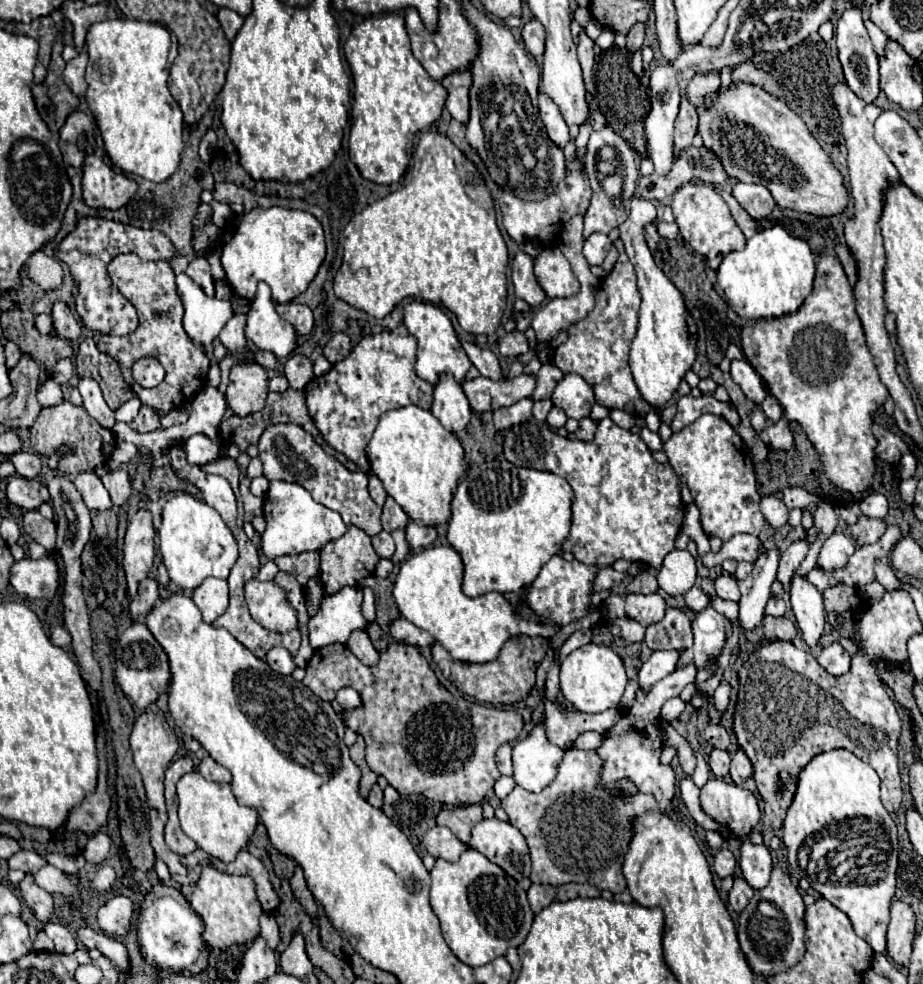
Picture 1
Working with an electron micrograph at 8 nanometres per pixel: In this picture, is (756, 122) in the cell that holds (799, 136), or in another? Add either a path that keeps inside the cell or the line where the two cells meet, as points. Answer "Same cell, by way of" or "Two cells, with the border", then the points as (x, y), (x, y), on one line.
Same cell, by way of (778, 134)

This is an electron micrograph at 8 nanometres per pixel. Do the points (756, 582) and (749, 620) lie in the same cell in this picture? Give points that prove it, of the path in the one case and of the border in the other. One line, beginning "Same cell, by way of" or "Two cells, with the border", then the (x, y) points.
Same cell, by way of (752, 601)

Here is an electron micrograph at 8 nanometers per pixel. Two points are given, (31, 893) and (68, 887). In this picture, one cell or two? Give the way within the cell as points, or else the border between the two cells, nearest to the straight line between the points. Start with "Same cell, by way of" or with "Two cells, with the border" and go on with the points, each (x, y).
Two cells, with the border (34, 875), (34, 880), (36, 881), (36, 884), (38, 884), (40, 888), (43, 888), (46, 892), (49, 892), (52, 895)

